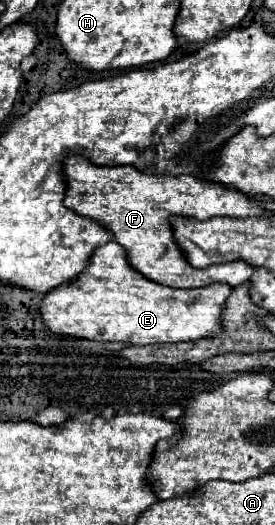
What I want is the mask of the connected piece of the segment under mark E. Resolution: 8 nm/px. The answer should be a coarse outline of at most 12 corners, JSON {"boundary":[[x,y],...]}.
{"boundary":[[119,243],[41,305],[59,335],[161,345],[223,333],[231,287],[159,285]]}

